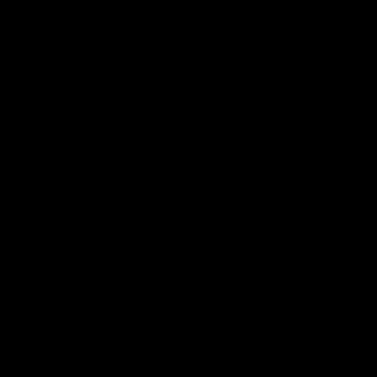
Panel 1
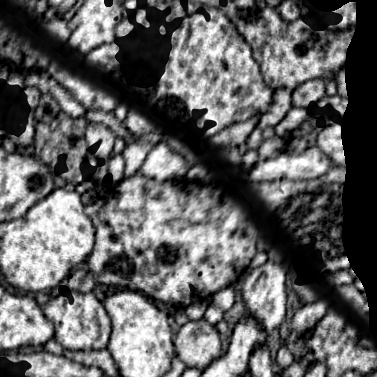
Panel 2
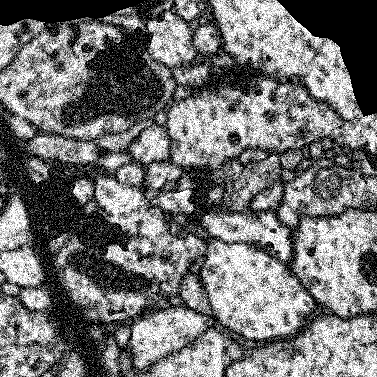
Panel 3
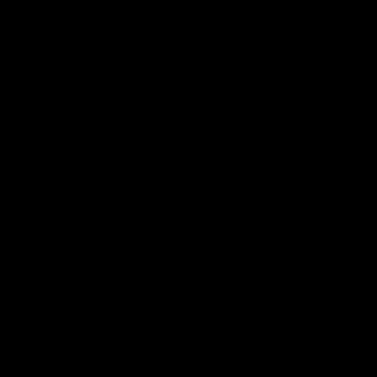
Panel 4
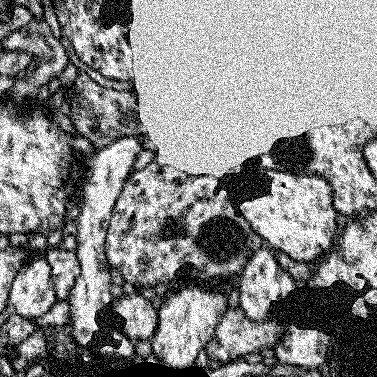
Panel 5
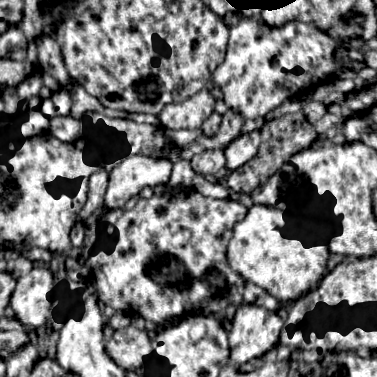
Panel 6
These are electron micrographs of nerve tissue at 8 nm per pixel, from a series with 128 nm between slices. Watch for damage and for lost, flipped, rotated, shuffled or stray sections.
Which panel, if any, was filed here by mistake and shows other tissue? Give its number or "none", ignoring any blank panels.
none

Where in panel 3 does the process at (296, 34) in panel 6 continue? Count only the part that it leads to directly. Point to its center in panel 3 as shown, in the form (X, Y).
(222, 121)

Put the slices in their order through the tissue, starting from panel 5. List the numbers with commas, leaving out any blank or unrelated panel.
5, 6, 2, 3

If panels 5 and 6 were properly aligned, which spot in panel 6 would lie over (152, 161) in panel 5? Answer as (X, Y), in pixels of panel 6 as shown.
(141, 197)

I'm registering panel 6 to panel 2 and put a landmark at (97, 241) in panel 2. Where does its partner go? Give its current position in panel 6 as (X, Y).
(226, 245)

